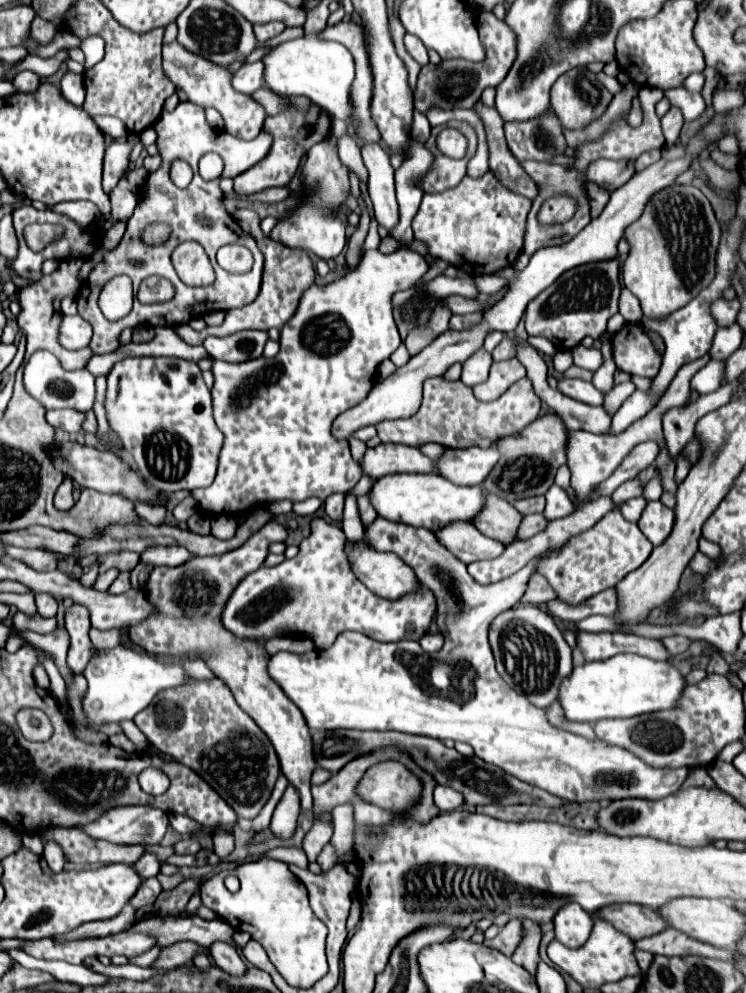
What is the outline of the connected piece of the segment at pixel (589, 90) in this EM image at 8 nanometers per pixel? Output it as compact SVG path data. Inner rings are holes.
M586 66L562 74L550 90L552 108L566 128L580 128L604 112L612 94Z

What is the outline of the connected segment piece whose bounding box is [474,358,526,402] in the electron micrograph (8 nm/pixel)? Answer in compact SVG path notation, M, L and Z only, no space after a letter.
M510 358L504 362L494 362L490 368L488 380L484 384L474 386L474 396L484 402L496 400L502 396L504 390L508 390L516 380L520 380L524 376L526 376L526 368L516 358Z

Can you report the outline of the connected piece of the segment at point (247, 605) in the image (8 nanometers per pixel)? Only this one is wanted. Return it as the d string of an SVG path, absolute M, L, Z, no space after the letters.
M322 518L312 520L312 534L300 542L300 552L292 560L284 560L282 564L268 568L260 566L256 572L248 574L236 590L230 594L224 610L222 610L222 626L232 632L234 636L272 636L276 628L292 628L294 634L310 638L318 650L326 650L334 644L336 636L344 630L362 632L378 642L398 642L398 640L420 640L424 636L434 612L436 600L426 588L422 586L416 594L406 596L398 602L388 602L384 598L376 598L350 570L346 552L344 552L344 532L338 526L328 524Z

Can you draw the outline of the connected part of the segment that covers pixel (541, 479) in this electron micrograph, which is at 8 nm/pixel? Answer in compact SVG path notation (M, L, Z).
M544 414L536 418L536 422L528 424L518 438L504 436L496 442L500 448L500 460L496 468L490 472L488 480L484 480L484 488L488 494L504 496L508 502L516 502L520 498L544 494L552 482L558 466L566 464L566 444L568 444L568 428L558 414Z

